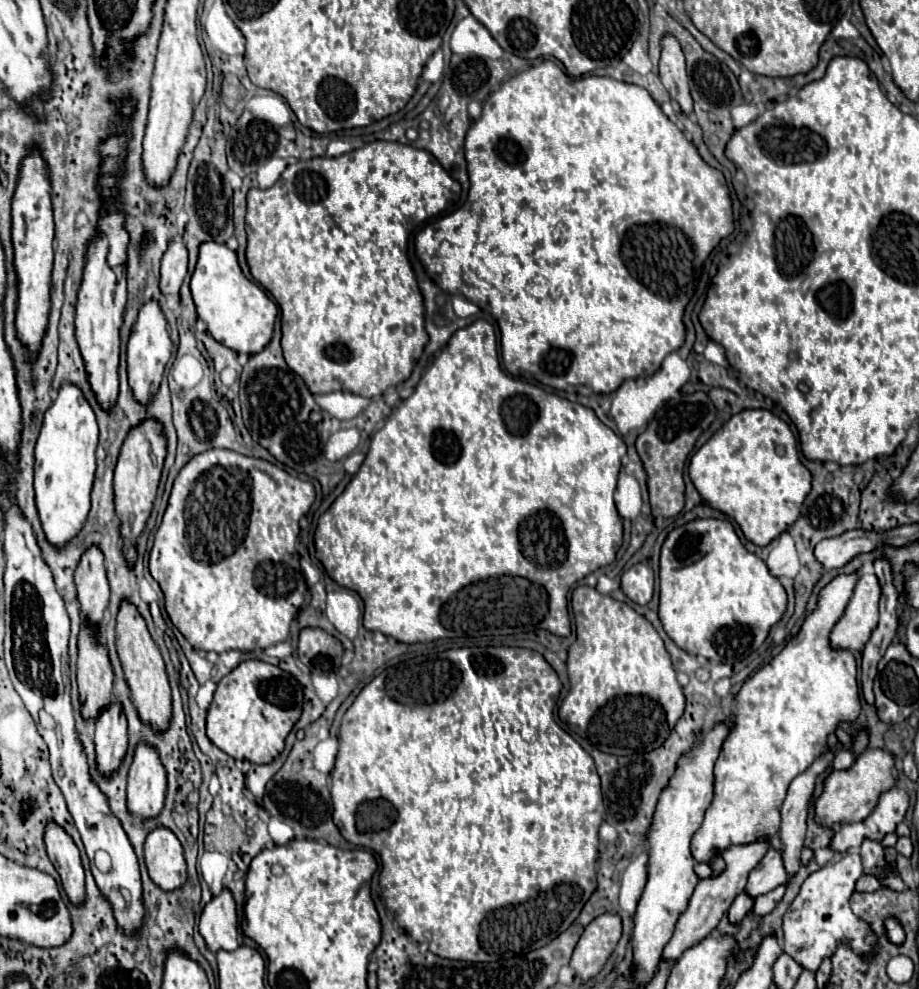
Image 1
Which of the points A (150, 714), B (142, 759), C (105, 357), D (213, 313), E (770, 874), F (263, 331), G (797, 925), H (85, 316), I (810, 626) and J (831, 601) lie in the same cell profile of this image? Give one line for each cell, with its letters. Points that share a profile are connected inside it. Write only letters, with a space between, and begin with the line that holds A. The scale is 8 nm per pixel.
A
B
C H
D F
E
G
I J

